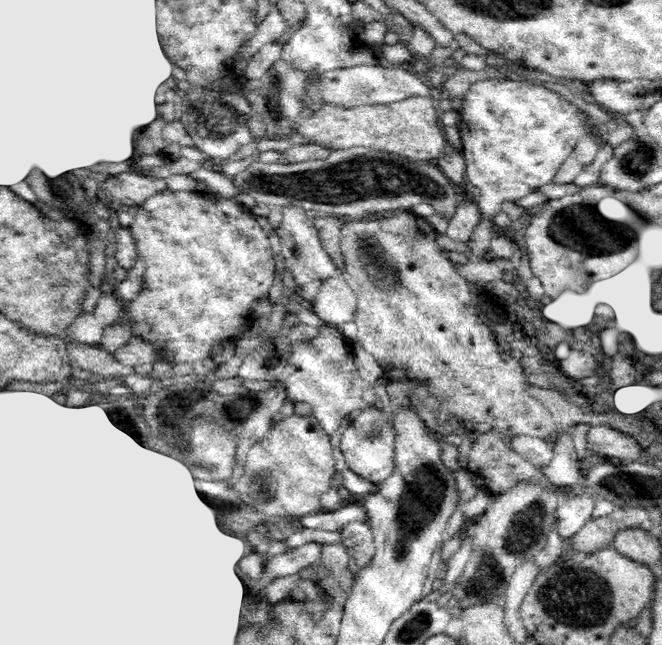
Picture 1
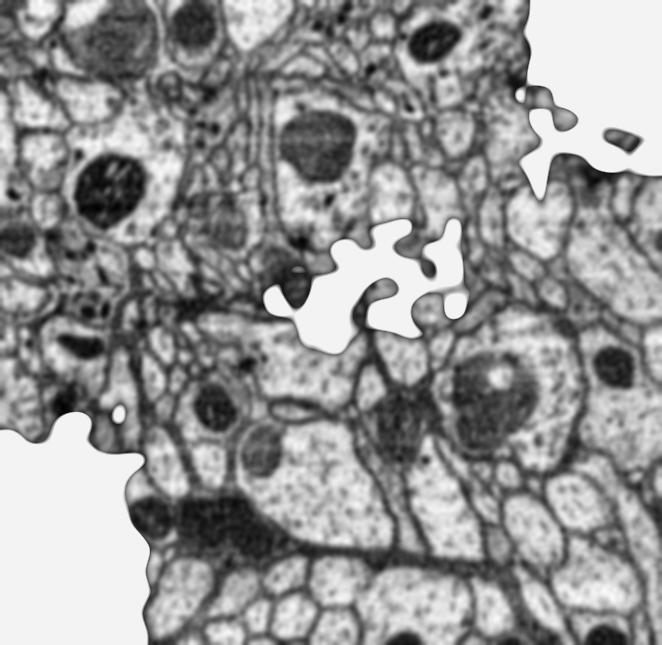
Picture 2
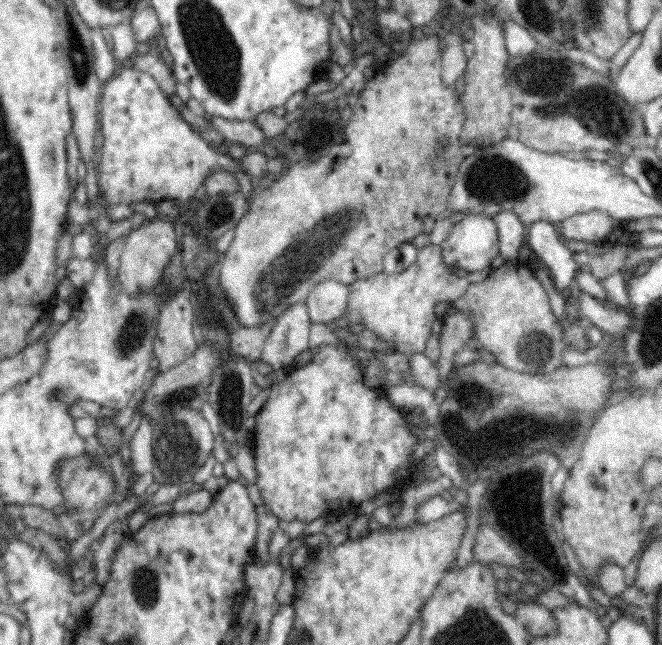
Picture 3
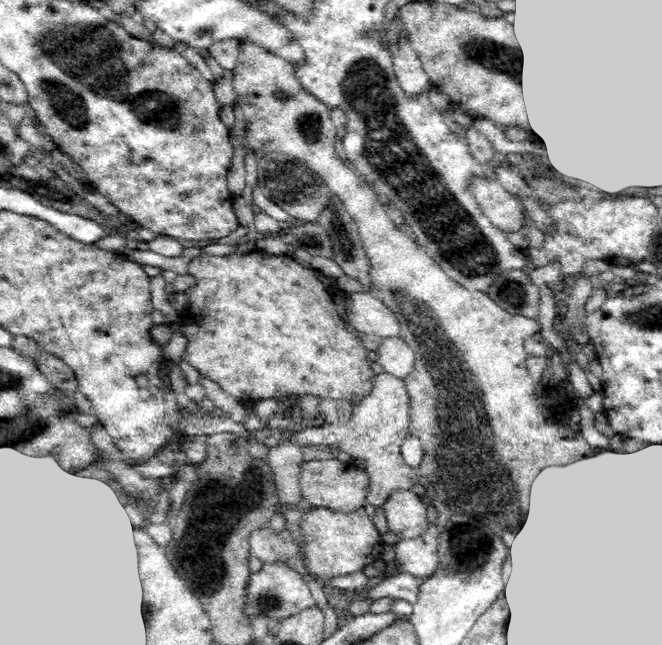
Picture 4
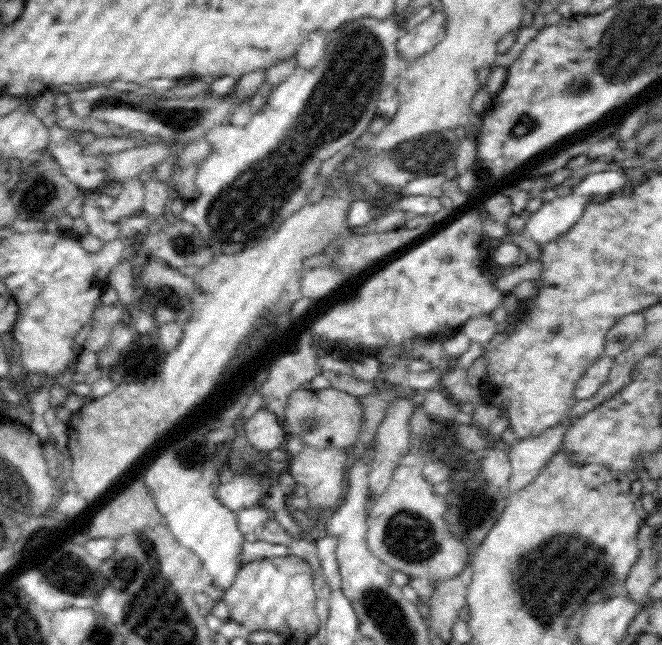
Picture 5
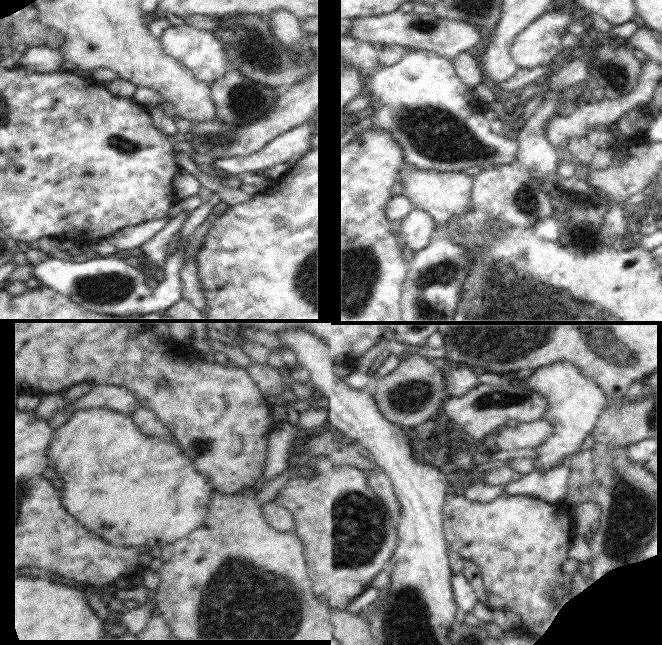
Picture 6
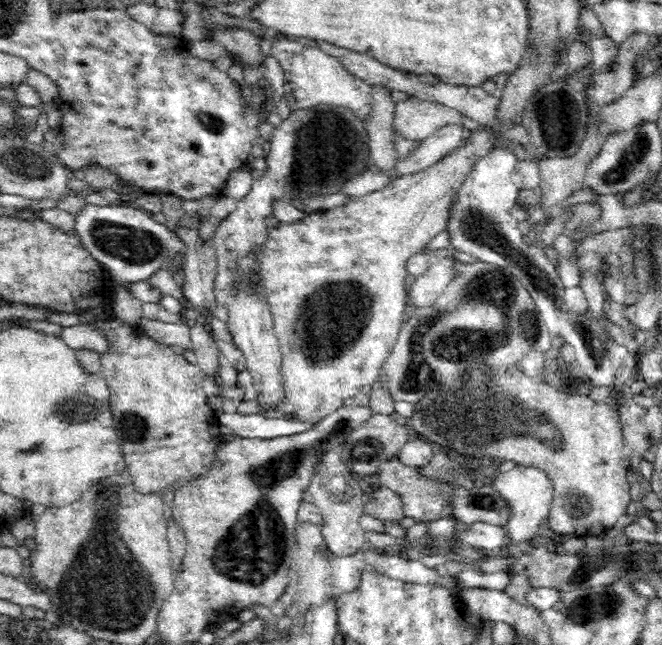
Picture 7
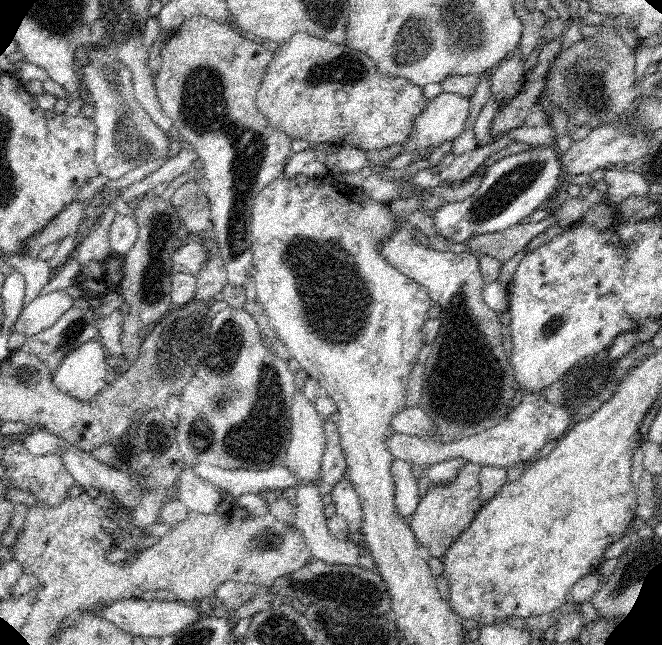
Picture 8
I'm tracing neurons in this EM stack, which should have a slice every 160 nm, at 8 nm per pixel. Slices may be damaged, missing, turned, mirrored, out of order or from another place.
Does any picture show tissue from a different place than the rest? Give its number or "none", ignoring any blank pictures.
2

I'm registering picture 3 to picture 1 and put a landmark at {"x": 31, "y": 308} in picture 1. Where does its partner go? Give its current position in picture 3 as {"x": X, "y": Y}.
{"x": 401, "y": 610}

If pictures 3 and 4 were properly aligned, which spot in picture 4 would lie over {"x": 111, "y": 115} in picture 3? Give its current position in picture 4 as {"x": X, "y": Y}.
{"x": 615, "y": 202}

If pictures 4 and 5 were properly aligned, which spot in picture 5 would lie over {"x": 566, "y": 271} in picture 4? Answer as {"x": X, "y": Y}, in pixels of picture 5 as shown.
{"x": 152, "y": 214}

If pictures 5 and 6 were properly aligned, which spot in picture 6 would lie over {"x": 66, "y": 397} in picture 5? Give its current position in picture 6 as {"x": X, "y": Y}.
{"x": 651, "y": 244}

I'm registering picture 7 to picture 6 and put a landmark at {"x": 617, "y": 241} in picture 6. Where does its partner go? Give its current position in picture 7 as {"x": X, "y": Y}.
{"x": 589, "y": 384}

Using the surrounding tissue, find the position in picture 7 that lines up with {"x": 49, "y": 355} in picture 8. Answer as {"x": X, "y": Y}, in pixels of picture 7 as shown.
{"x": 554, "y": 513}

